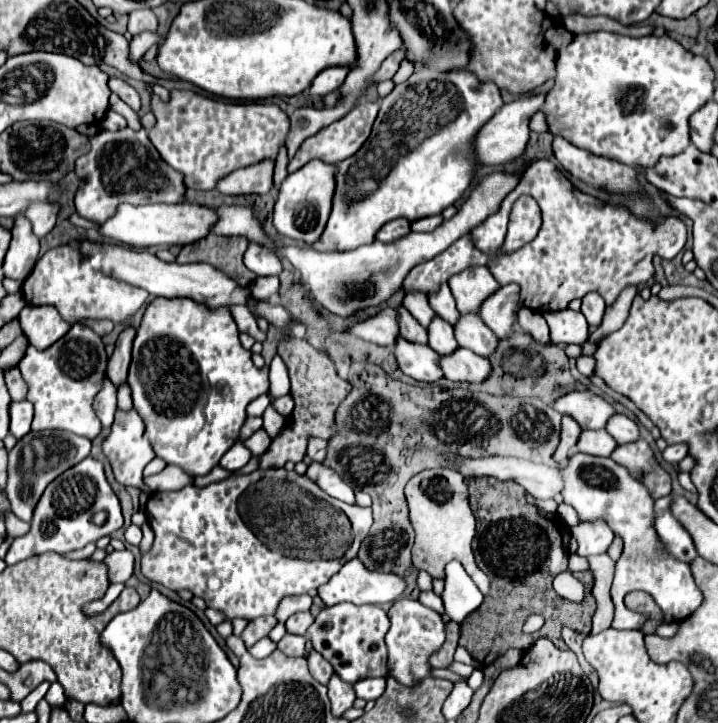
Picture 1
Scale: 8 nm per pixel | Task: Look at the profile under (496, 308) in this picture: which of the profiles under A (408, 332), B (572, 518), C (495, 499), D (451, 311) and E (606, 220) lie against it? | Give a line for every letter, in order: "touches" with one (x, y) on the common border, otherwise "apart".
A: apart
B: apart
C: apart
D: apart
E: touches (519, 294)

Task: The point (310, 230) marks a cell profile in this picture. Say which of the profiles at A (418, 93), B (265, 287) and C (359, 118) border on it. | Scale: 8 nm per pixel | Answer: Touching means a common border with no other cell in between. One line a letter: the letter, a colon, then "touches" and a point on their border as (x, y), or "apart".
A: touches (331, 206)
B: apart
C: touches (311, 160)

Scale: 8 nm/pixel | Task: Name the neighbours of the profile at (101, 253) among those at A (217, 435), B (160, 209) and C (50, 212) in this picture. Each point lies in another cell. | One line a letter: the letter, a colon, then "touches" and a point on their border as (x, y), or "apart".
A: touches (190, 299)
B: touches (129, 246)
C: apart

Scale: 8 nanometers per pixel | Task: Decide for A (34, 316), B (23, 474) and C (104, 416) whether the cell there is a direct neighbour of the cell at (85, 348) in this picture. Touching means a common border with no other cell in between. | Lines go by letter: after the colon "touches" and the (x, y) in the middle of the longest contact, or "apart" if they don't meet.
A: touches (52, 343)
B: touches (62, 430)
C: touches (93, 403)

